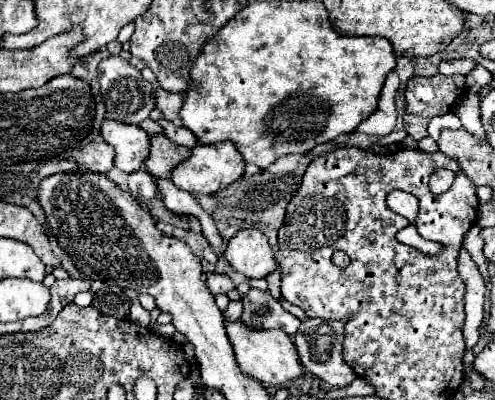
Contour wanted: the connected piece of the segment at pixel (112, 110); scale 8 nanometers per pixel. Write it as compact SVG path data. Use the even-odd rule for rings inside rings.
M104 57L98 65L100 73L100 89L102 97L106 103L106 119L116 119L120 123L130 123L130 125L140 125L144 119L150 117L150 111L156 107L156 97L154 97L154 85L148 83L142 73L132 67L128 61L122 57Z

